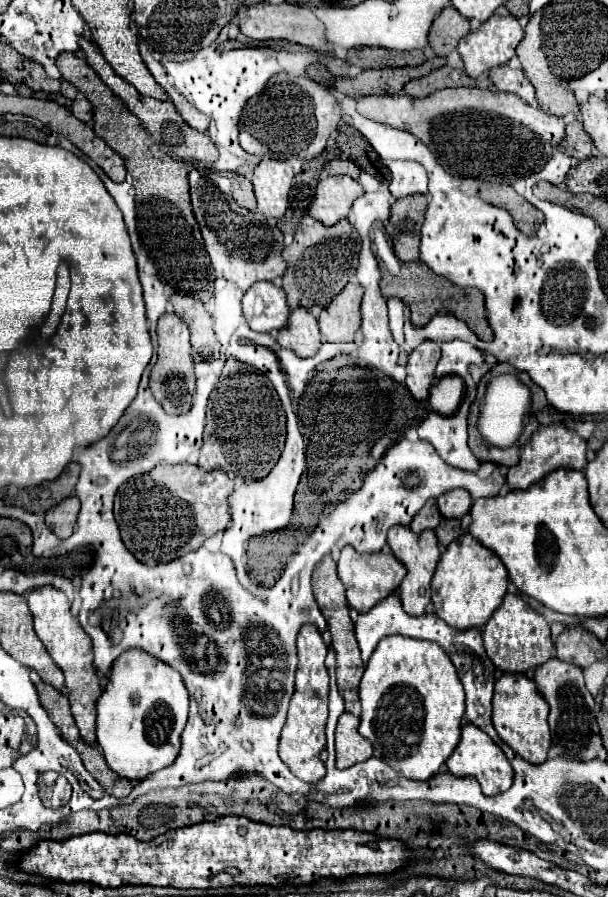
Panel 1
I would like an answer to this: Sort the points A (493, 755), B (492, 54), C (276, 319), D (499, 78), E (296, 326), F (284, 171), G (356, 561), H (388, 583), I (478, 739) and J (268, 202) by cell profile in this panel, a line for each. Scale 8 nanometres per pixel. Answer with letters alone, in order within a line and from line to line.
A I
B
C
D
E
F J
G H

